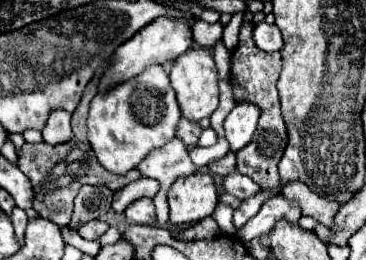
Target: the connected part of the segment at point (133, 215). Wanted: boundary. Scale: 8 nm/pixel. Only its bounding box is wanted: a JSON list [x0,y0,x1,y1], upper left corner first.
[124,199,156,225]

